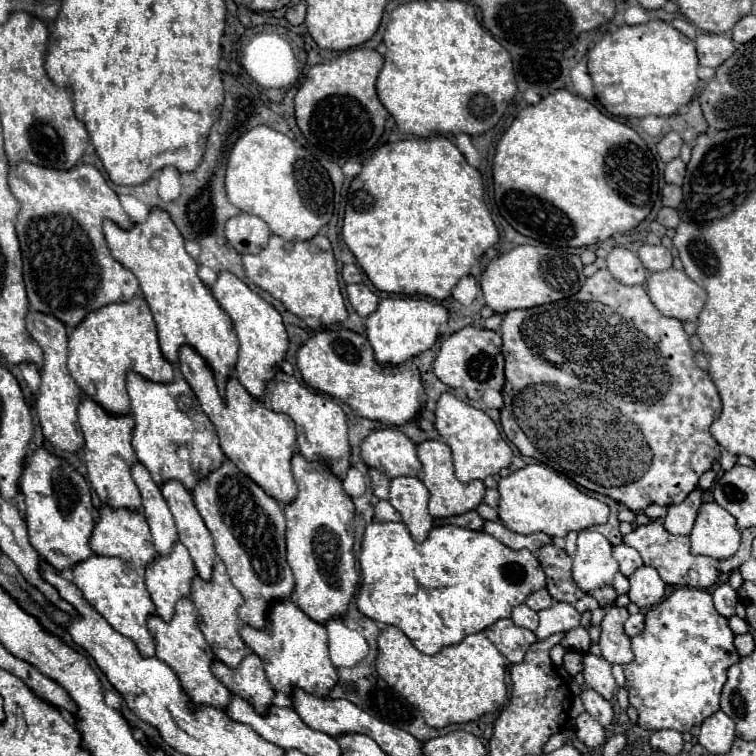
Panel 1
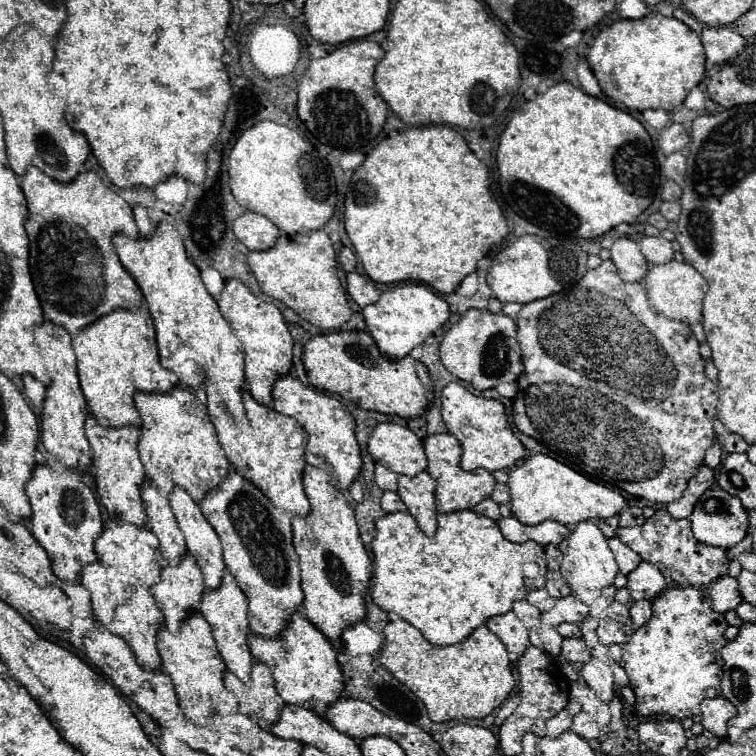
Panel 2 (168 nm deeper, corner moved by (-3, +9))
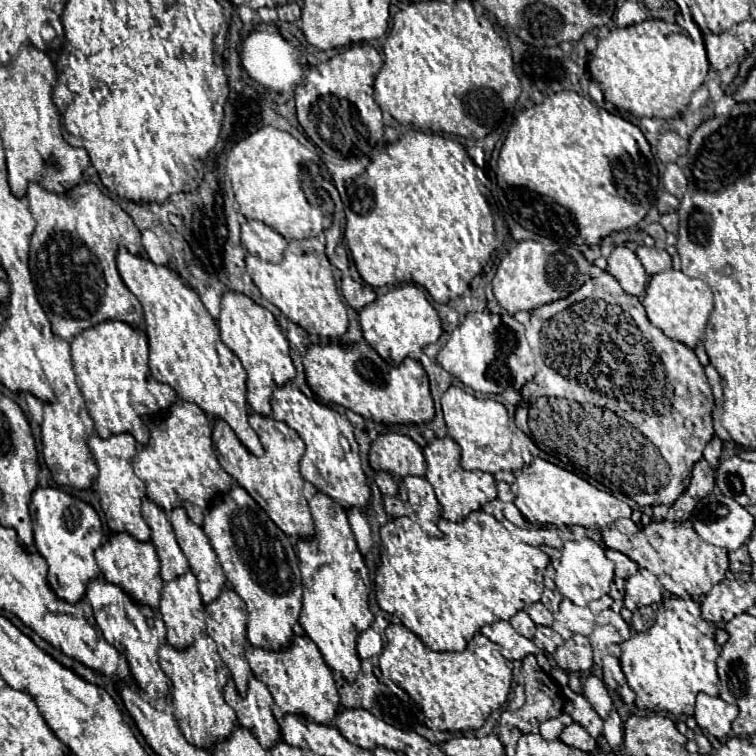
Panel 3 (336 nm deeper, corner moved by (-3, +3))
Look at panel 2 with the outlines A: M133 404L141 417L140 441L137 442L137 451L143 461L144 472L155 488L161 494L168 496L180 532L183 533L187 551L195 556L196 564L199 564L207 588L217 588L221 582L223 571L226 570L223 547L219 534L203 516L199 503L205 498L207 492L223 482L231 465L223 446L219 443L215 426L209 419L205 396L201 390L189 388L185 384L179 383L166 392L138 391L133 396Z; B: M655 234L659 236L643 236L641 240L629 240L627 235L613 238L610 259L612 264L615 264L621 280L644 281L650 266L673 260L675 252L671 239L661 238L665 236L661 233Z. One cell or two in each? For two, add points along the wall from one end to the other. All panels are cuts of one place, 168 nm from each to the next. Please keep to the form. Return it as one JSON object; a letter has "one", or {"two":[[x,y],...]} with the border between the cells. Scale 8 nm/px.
{"A":{"two":[[168,495],[178,485],[198,503]]},"B":{"two":[[636,240],[635,243],[641,253],[652,264]]}}

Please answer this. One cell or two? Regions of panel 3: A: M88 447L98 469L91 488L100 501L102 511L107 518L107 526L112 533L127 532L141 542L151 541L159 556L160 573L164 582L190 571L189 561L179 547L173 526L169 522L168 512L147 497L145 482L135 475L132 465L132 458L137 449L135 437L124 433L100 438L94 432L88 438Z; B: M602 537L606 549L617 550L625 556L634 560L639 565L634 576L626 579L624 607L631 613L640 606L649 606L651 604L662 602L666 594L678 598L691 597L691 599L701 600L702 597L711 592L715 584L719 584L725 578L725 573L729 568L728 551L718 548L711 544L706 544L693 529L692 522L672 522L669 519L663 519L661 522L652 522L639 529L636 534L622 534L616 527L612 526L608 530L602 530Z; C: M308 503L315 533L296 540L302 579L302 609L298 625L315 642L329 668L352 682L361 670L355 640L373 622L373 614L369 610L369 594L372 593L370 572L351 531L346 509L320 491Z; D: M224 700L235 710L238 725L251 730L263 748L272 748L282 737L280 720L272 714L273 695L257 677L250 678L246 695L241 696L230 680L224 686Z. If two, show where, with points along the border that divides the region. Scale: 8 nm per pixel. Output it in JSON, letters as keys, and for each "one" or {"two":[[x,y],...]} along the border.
{"A":{"two":[[145,494],[141,498],[141,514],[148,526],[150,540]]},"B":{"two":[[639,567],[647,569],[656,577],[662,585],[665,594]]},"C":"one","D":"one"}

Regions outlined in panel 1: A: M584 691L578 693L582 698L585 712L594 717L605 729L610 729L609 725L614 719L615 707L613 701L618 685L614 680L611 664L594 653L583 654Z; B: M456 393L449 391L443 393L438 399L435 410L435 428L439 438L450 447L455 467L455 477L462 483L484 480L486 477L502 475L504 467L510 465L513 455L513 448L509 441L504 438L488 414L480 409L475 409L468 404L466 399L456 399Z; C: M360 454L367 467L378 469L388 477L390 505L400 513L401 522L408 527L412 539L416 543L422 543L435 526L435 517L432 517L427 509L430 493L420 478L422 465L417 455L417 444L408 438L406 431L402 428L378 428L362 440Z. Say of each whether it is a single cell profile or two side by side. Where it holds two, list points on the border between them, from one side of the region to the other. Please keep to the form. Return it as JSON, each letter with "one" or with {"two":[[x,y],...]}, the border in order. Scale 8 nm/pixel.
{"A":{"two":[[584,687],[594,688],[605,698],[612,701]]},"B":"one","C":{"two":[[419,477],[401,475],[394,476],[390,480]]}}

